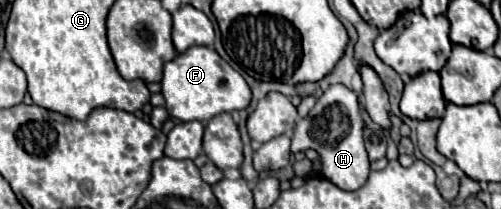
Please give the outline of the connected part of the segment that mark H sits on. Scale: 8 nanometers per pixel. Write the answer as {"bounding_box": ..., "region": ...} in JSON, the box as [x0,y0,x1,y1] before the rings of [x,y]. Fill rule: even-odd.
{"bounding_box":[291,84,369,192],"region":[[[341,84],[329,86],[329,90],[315,102],[315,108],[309,112],[309,116],[305,120],[297,120],[295,130],[293,130],[293,138],[291,138],[291,152],[299,152],[299,150],[307,150],[313,148],[321,154],[323,158],[323,176],[329,178],[335,186],[339,186],[341,190],[353,192],[359,190],[369,176],[369,160],[367,160],[367,152],[363,146],[363,120],[359,114],[359,102],[357,102],[357,94],[347,90]],[[337,104],[339,112],[343,116],[347,116],[347,128],[337,126],[337,132],[331,132],[331,116],[327,116],[329,108]]]}

